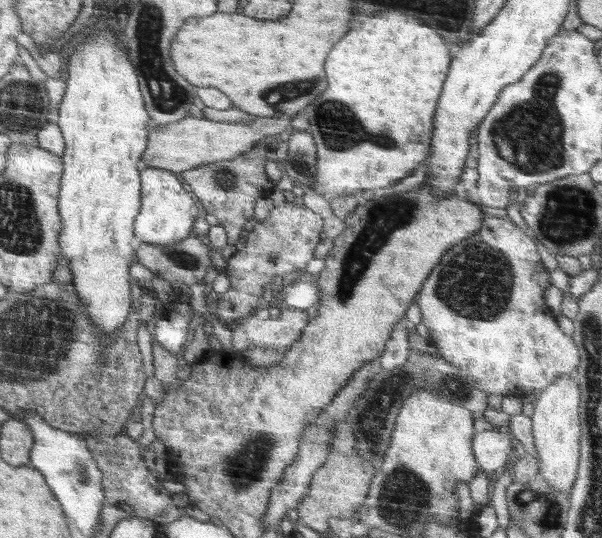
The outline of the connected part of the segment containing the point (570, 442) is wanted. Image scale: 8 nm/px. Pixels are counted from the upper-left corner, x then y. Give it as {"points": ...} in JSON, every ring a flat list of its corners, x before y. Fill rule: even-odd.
{"points":[[571,373,562,374,538,394,534,402,532,434,537,449,539,475,560,493,569,493,577,480,579,462,579,388]]}

